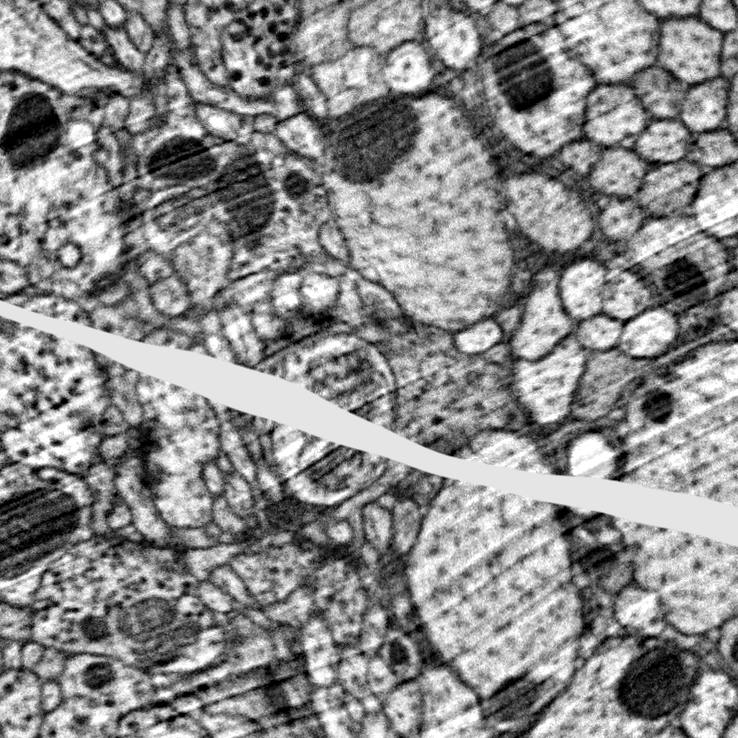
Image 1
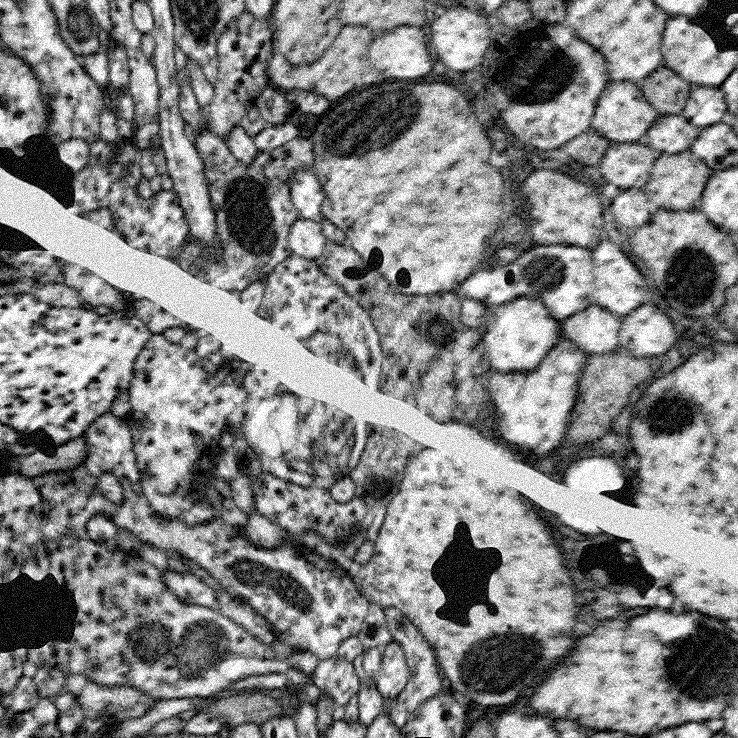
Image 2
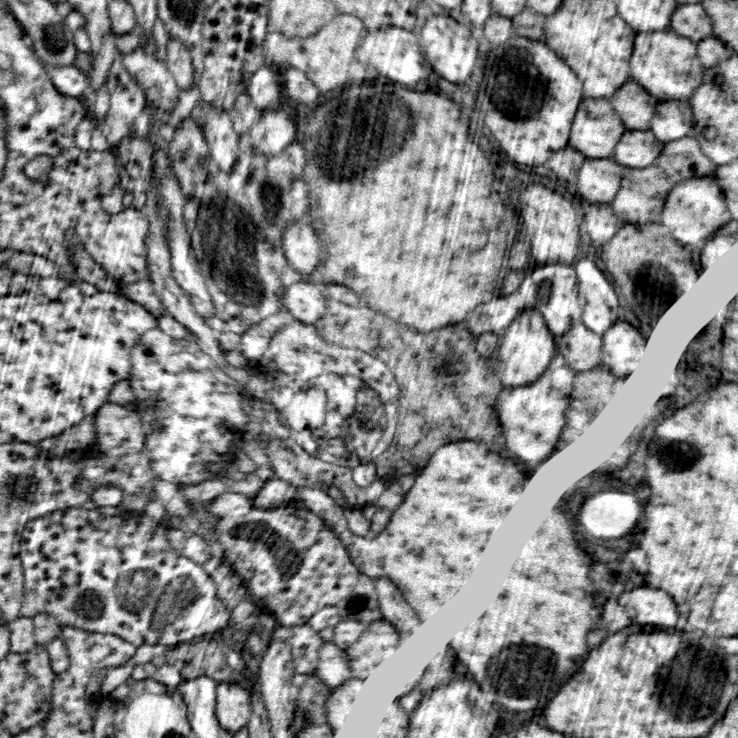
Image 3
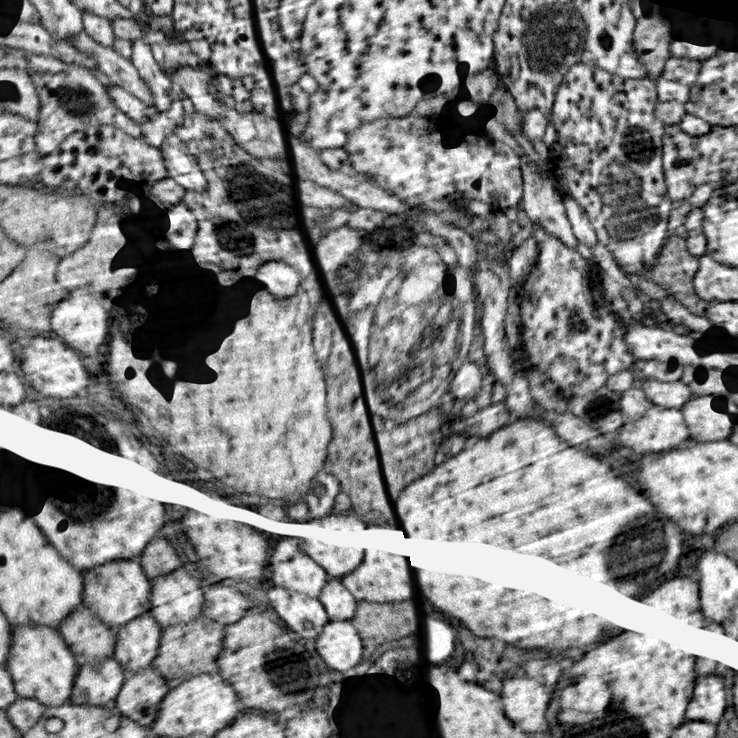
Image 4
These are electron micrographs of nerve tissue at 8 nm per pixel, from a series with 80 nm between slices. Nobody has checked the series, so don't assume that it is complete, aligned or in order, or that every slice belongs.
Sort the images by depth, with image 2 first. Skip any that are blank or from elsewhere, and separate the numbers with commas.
2, 3, 4, 1

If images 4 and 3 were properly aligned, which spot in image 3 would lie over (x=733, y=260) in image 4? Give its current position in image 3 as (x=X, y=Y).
(x=179, y=715)

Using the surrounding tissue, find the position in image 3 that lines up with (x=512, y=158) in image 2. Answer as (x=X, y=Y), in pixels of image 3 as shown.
(x=508, y=176)

